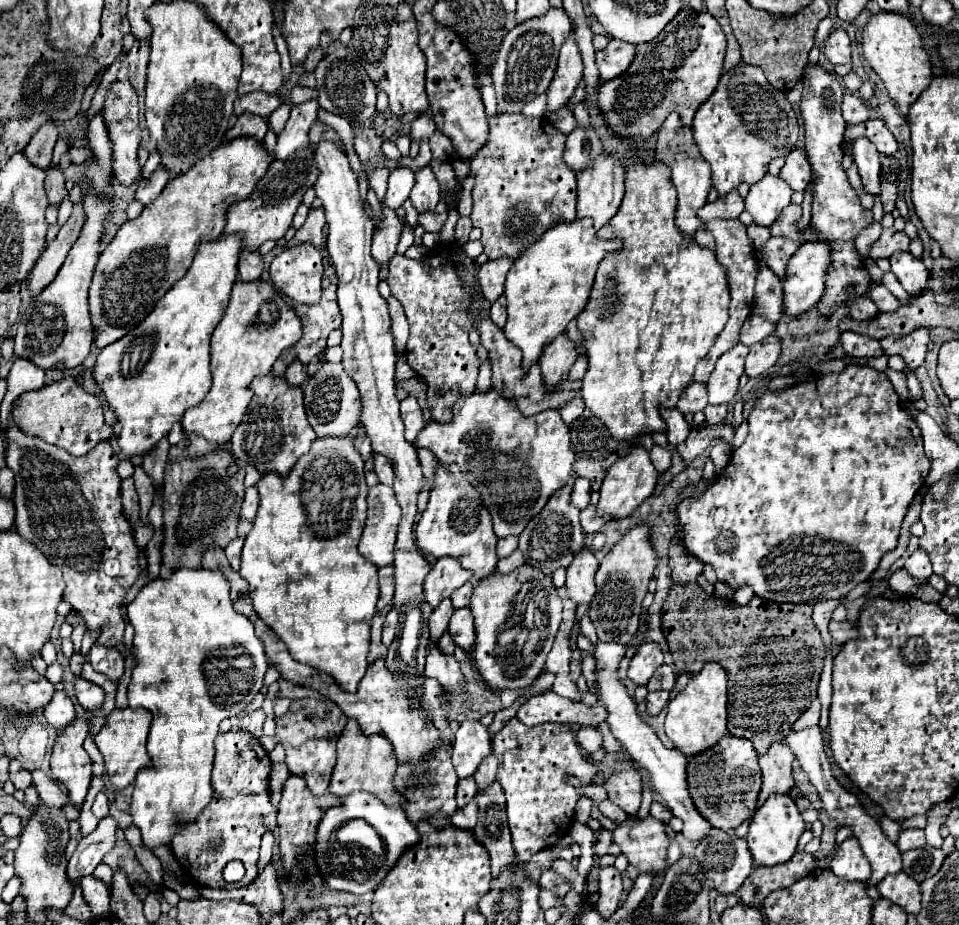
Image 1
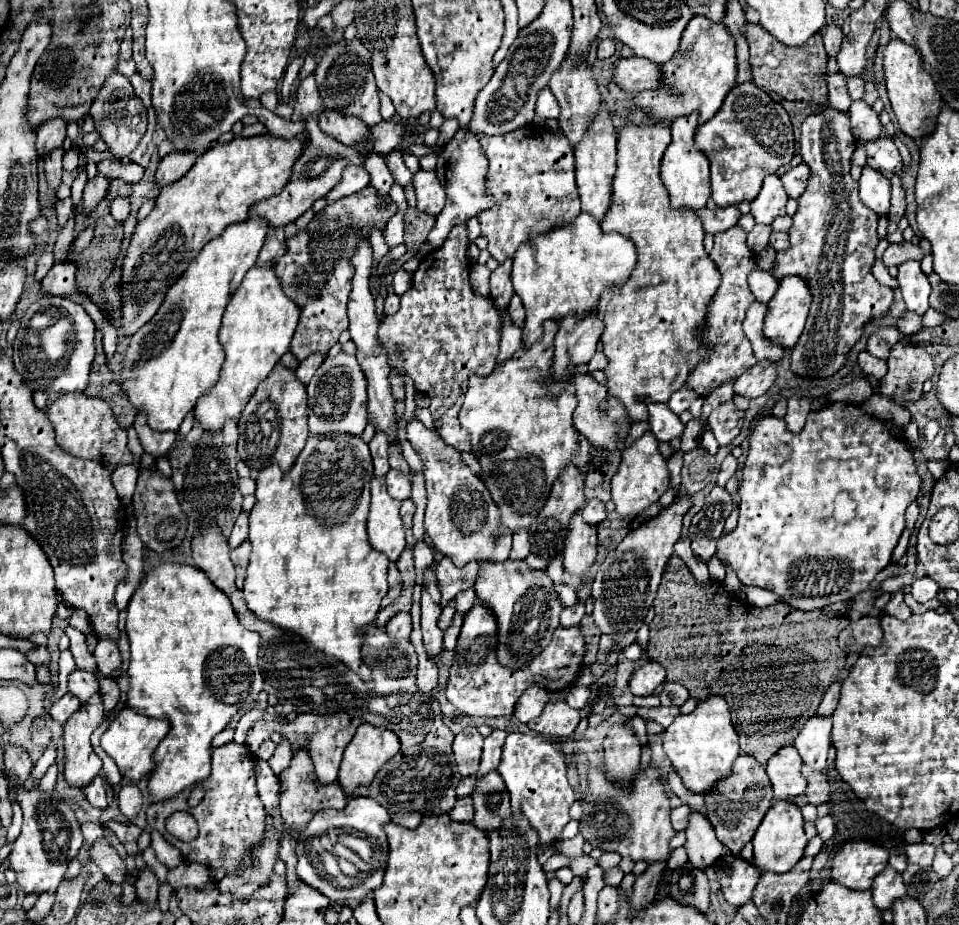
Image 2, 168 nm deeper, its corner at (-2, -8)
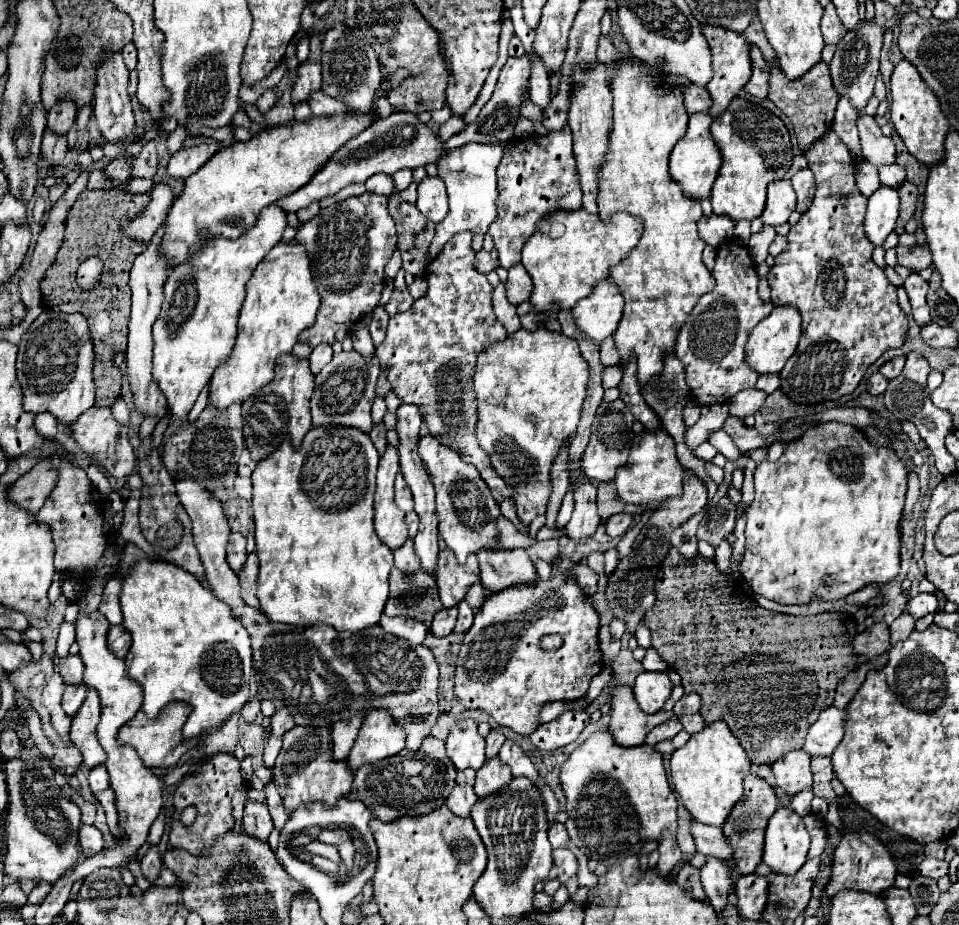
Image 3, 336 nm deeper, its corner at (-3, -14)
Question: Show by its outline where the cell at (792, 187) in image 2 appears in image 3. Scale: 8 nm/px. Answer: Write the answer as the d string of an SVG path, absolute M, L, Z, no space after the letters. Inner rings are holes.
M804 168L798 174L794 174L790 182L798 196L796 212L806 212L806 208L812 204L812 198L814 198L814 174L808 168Z

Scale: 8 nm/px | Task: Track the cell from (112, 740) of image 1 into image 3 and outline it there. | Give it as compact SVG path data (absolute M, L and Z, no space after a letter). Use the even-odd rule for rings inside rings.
M168 704L160 716L156 720L150 720L144 716L142 710L136 712L136 716L132 720L128 720L120 732L118 732L118 742L120 744L126 744L126 746L132 746L138 756L142 758L144 766L146 768L152 768L152 770L168 770L172 766L176 766L176 762L180 760L180 756L186 752L186 746L184 746L184 740L182 740L182 726L186 722L190 714L190 708L186 704Z

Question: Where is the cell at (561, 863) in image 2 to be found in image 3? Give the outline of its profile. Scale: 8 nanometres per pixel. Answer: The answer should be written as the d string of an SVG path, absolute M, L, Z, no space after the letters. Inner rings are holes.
M556 848L552 856L554 856L554 866L558 870L558 880L560 884L566 884L578 872L578 860L568 848Z

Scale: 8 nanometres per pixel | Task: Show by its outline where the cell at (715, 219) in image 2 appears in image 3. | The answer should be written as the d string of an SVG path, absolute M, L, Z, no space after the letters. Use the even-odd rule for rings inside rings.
M702 216L698 220L698 232L700 238L708 244L718 248L720 244L728 242L732 238L732 230L734 230L734 220L730 216Z

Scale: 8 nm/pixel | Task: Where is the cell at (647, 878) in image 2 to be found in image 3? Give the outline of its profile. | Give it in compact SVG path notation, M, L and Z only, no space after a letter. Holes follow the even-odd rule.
M664 832L664 836L660 838L660 844L658 844L658 852L660 852L660 858L656 864L656 872L660 876L668 876L672 872L672 868L682 860L682 854L676 844L676 836L672 836L670 832Z

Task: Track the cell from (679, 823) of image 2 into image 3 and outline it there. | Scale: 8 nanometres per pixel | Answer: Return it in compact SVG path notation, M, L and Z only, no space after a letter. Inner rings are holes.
M690 820L690 832L692 832L692 838L696 842L698 852L702 852L706 856L716 856L720 860L732 858L732 848L726 842L720 828L700 824L698 820Z

